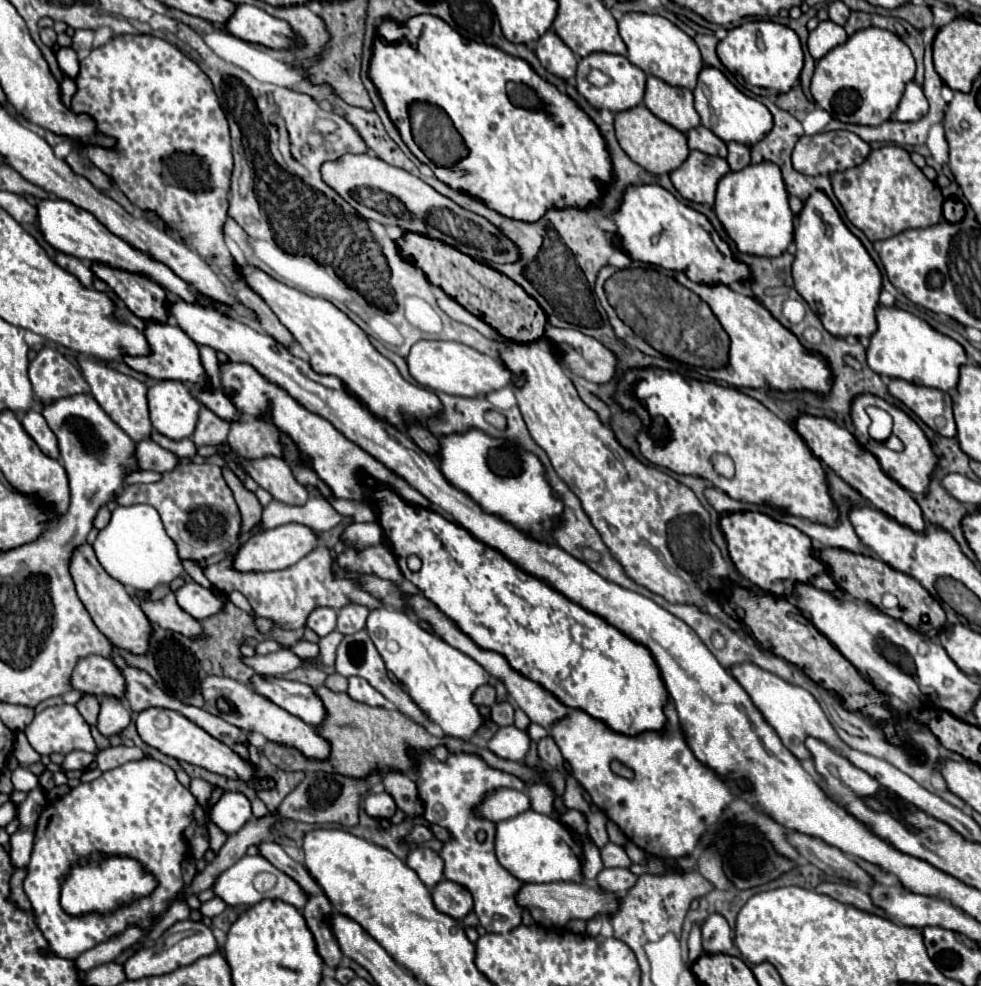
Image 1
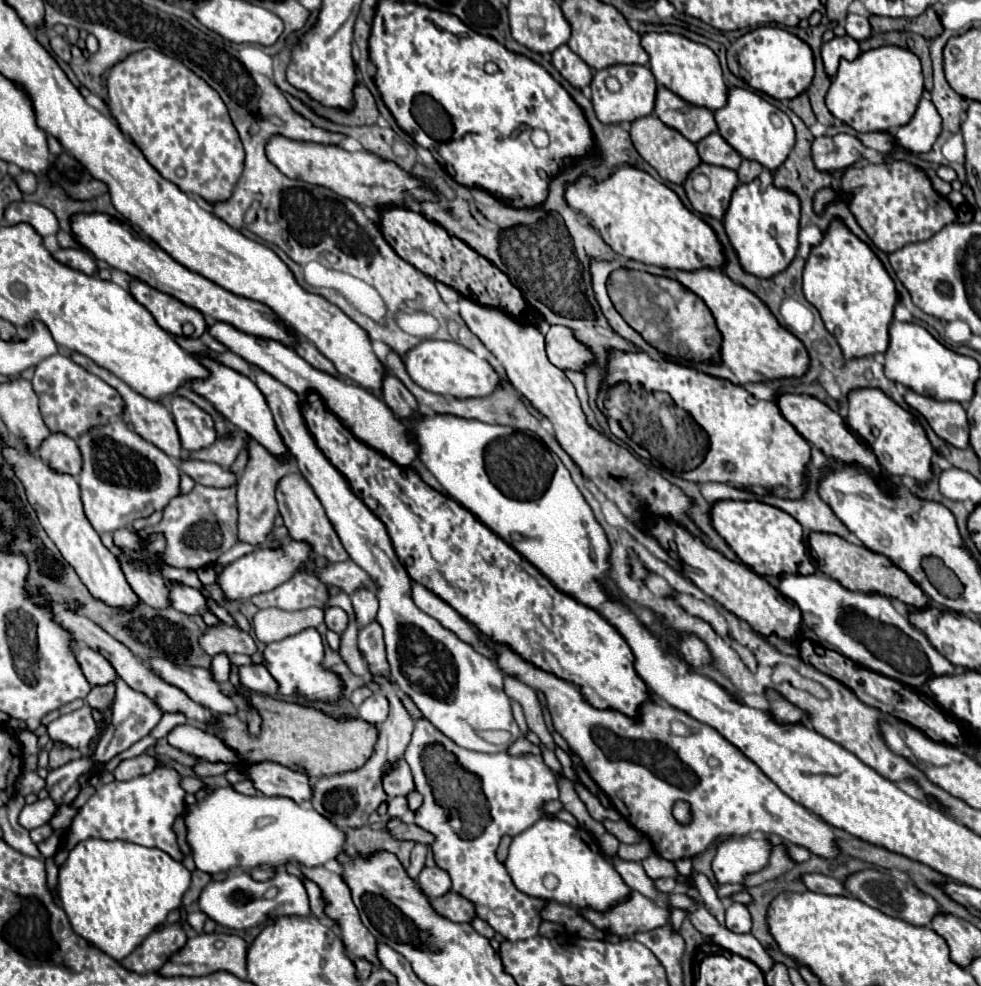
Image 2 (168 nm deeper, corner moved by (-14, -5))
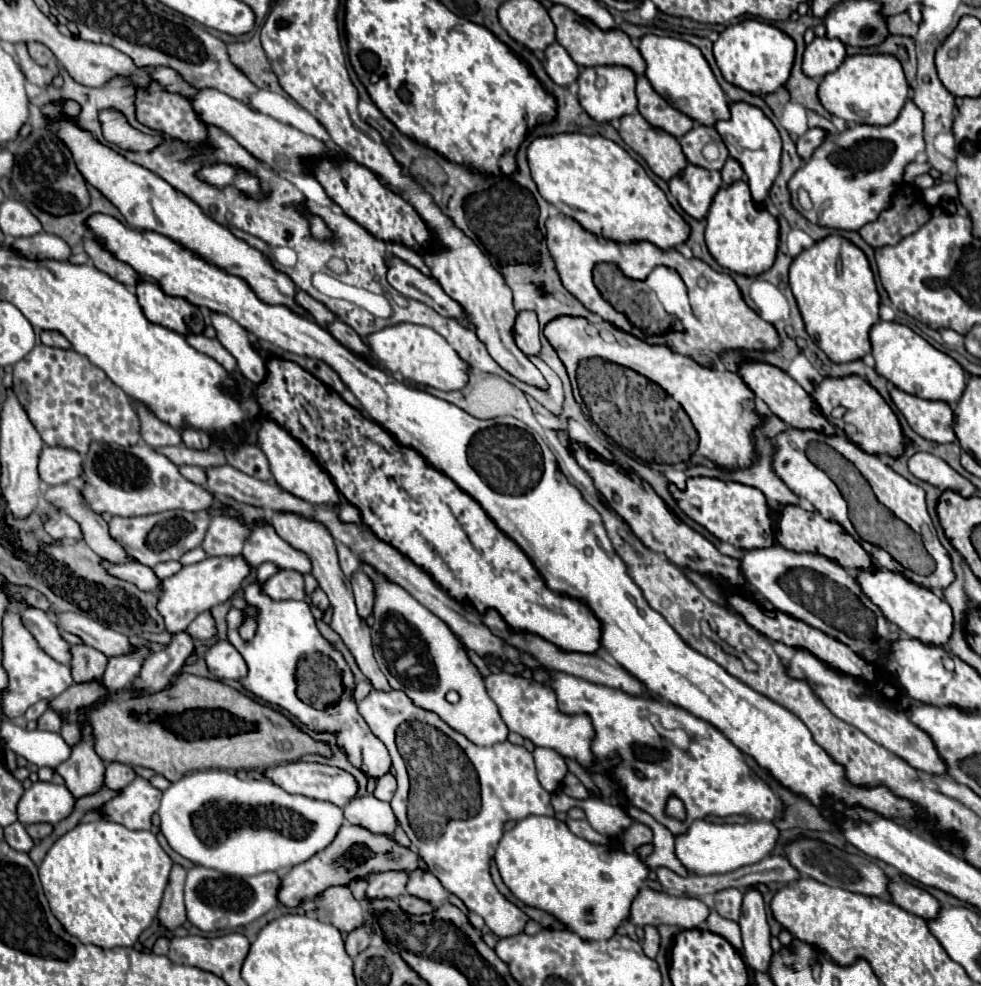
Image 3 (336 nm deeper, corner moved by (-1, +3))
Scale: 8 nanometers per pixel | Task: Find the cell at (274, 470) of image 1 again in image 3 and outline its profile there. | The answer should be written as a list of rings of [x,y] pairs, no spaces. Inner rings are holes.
[[[274,516],[272,518],[272,526],[274,526],[276,534],[282,540],[286,540],[290,546],[294,546],[296,550],[304,552],[310,558],[310,562],[312,562],[312,572],[310,574],[318,580],[318,586],[328,594],[330,604],[334,606],[334,614],[332,614],[330,626],[342,636],[346,646],[352,650],[360,670],[368,676],[368,680],[372,682],[374,688],[390,688],[386,676],[382,676],[382,672],[380,672],[380,668],[378,668],[378,664],[374,660],[372,642],[370,642],[370,626],[356,612],[350,580],[340,570],[338,554],[336,554],[336,548],[334,548],[334,538],[330,536],[330,532],[326,532],[326,528],[322,528],[322,524],[314,524],[310,520],[302,520],[302,516]]]

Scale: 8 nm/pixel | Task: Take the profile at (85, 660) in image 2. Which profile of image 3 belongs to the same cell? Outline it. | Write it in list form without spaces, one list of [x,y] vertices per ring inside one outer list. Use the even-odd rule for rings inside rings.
[[[26,606],[20,610],[20,618],[22,618],[22,624],[36,638],[38,646],[48,656],[52,656],[62,664],[70,664],[70,644],[62,640],[60,630],[54,628],[54,620],[50,620],[50,616],[44,610]]]

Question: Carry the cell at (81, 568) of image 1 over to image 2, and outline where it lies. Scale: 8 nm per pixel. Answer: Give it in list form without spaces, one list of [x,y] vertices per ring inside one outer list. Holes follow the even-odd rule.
[[[5,446],[1,454],[11,464],[15,476],[25,486],[27,500],[33,506],[33,510],[37,512],[37,518],[39,518],[41,526],[45,528],[47,536],[55,542],[61,556],[77,572],[81,582],[87,586],[89,594],[95,600],[101,600],[111,608],[133,610],[139,604],[139,598],[127,584],[119,560],[115,560],[115,556],[103,546],[99,534],[91,528],[89,520],[85,518],[81,496],[79,496],[79,484],[77,484],[75,476],[53,470],[47,462],[43,462],[37,454],[31,454],[27,448]]]

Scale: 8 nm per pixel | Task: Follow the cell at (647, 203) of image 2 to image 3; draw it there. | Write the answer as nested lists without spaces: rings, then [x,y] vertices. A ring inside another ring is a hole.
[[[564,132],[554,136],[538,136],[526,150],[532,180],[538,192],[556,206],[562,214],[578,220],[588,232],[616,240],[616,242],[638,242],[648,240],[658,248],[672,248],[686,242],[686,222],[670,206],[666,194],[650,180],[646,170],[616,142],[604,136],[588,136],[580,132]]]

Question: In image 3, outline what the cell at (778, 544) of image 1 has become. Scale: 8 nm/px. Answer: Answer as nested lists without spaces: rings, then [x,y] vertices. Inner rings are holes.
[[[696,476],[686,480],[686,490],[678,490],[676,484],[668,484],[674,500],[682,508],[686,516],[694,522],[702,524],[716,538],[730,542],[736,548],[766,548],[774,544],[774,528],[770,518],[770,508],[762,492],[758,488],[740,484],[740,482],[724,482],[718,478]]]

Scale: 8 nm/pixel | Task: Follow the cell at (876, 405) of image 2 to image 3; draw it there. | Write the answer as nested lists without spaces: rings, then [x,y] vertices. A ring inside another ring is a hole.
[[[844,376],[844,378],[824,378],[820,384],[814,386],[812,390],[812,400],[820,406],[822,414],[838,428],[844,430],[844,434],[858,444],[862,450],[870,454],[890,454],[890,456],[900,456],[902,454],[902,428],[892,412],[892,408],[884,402],[882,396],[860,376]],[[836,406],[842,406],[844,418],[834,420],[830,414]]]

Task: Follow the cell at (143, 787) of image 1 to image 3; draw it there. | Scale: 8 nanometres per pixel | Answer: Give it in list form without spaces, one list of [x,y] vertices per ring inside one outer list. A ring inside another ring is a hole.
[[[136,778],[128,784],[120,796],[102,806],[102,816],[110,822],[118,822],[130,830],[150,830],[150,818],[158,810],[162,792],[150,786],[148,780]]]

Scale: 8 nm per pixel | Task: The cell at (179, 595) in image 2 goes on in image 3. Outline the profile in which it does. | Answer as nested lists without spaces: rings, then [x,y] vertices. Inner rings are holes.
[[[102,560],[102,566],[110,576],[114,576],[118,580],[126,580],[142,590],[154,592],[154,588],[158,588],[158,576],[152,572],[152,568],[138,564],[136,560],[128,562],[128,564],[112,564],[108,560]]]

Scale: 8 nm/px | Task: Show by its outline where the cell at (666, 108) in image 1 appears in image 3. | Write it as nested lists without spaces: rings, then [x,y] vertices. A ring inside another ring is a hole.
[[[646,76],[638,78],[636,96],[638,96],[638,112],[654,128],[660,128],[660,130],[672,134],[674,138],[682,138],[692,128],[694,122],[686,114],[672,108],[658,92],[654,92],[654,88]]]

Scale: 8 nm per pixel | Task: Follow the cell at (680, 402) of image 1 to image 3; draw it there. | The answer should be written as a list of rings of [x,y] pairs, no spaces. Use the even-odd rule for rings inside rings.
[[[556,316],[554,320],[550,320],[544,326],[544,336],[550,342],[550,346],[556,350],[556,354],[560,356],[560,360],[564,362],[564,366],[568,368],[568,374],[572,380],[576,380],[576,366],[582,358],[608,358],[610,362],[616,362],[620,366],[632,368],[638,374],[646,376],[648,380],[652,380],[654,384],[658,384],[660,388],[664,388],[690,416],[700,440],[698,440],[698,448],[696,452],[690,456],[690,460],[686,462],[686,466],[694,466],[694,464],[704,464],[710,462],[714,466],[722,466],[722,468],[742,468],[742,464],[750,464],[750,460],[754,460],[754,456],[750,456],[752,452],[752,430],[754,426],[760,424],[760,416],[754,412],[754,394],[752,390],[744,384],[744,380],[736,374],[736,372],[728,372],[728,370],[716,370],[716,368],[708,368],[708,366],[700,366],[696,360],[692,360],[690,356],[682,356],[678,352],[672,352],[668,346],[658,346],[658,344],[646,344],[644,340],[618,330],[616,326],[612,326],[606,320],[598,320],[598,322],[590,322],[588,318],[582,316]]]

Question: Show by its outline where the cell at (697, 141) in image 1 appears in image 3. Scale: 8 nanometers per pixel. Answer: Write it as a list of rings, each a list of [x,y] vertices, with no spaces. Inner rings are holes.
[[[694,124],[692,130],[690,130],[688,134],[684,134],[678,142],[680,142],[680,146],[682,146],[682,152],[684,152],[686,160],[688,160],[690,164],[702,166],[702,168],[706,168],[706,170],[722,170],[722,164],[724,164],[726,158],[728,158],[728,150],[726,150],[726,146],[724,146],[720,134],[718,134],[716,128],[712,128],[712,126]],[[710,142],[716,144],[718,150],[720,150],[720,156],[718,156],[716,160],[712,160],[712,162],[702,156],[702,148],[704,148],[706,144],[710,144]]]

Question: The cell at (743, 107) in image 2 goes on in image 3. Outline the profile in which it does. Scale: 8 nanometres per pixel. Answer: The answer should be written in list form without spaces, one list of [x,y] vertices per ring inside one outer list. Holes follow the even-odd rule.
[[[736,102],[736,104],[730,104],[730,112],[732,112],[732,118],[728,122],[718,122],[716,130],[722,136],[730,156],[740,162],[740,166],[742,166],[742,170],[746,174],[746,182],[748,182],[750,192],[752,192],[752,200],[756,202],[758,208],[764,208],[764,204],[768,200],[768,192],[772,188],[772,182],[776,180],[776,176],[780,172],[782,144],[780,144],[778,130],[762,114],[762,110],[756,108],[756,106]]]

